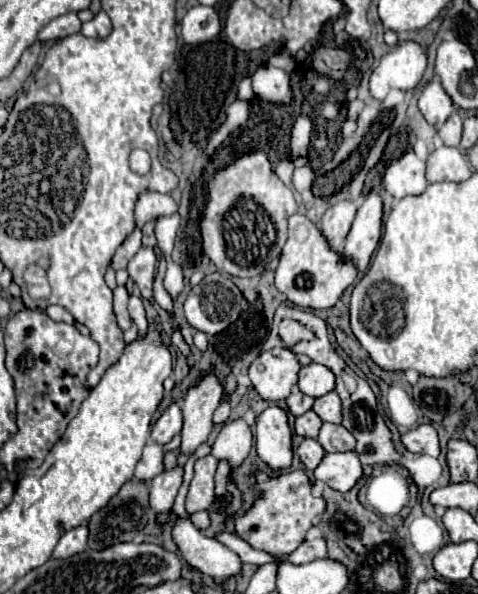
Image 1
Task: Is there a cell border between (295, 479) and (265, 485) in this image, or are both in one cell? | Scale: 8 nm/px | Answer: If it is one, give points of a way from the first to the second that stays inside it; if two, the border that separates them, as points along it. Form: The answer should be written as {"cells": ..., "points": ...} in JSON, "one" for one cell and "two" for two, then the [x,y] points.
{"cells":"one","points":[[269,485]]}

